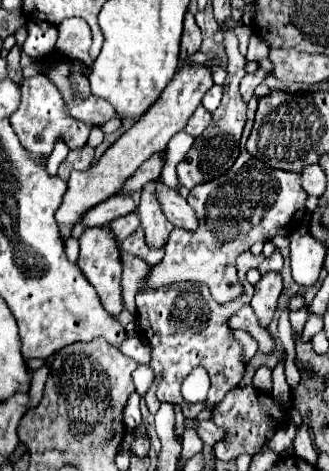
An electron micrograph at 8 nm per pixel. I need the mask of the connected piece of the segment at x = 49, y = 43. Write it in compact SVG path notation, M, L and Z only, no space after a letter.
M30 21L28 23L28 39L24 43L24 51L32 57L32 59L38 59L42 55L48 53L48 49L54 49L56 45L56 39L58 39L58 29L56 25L52 23L36 23L36 21Z

